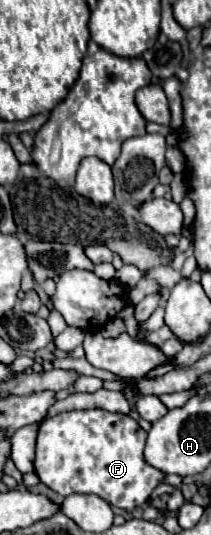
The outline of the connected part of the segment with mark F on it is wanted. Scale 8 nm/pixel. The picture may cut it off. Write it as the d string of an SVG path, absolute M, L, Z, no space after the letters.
M103 409L61 413L45 419L39 427L35 473L41 483L63 497L93 493L115 507L131 511L145 505L151 491L163 481L163 473L143 461L145 437L147 433L139 423L123 413Z

